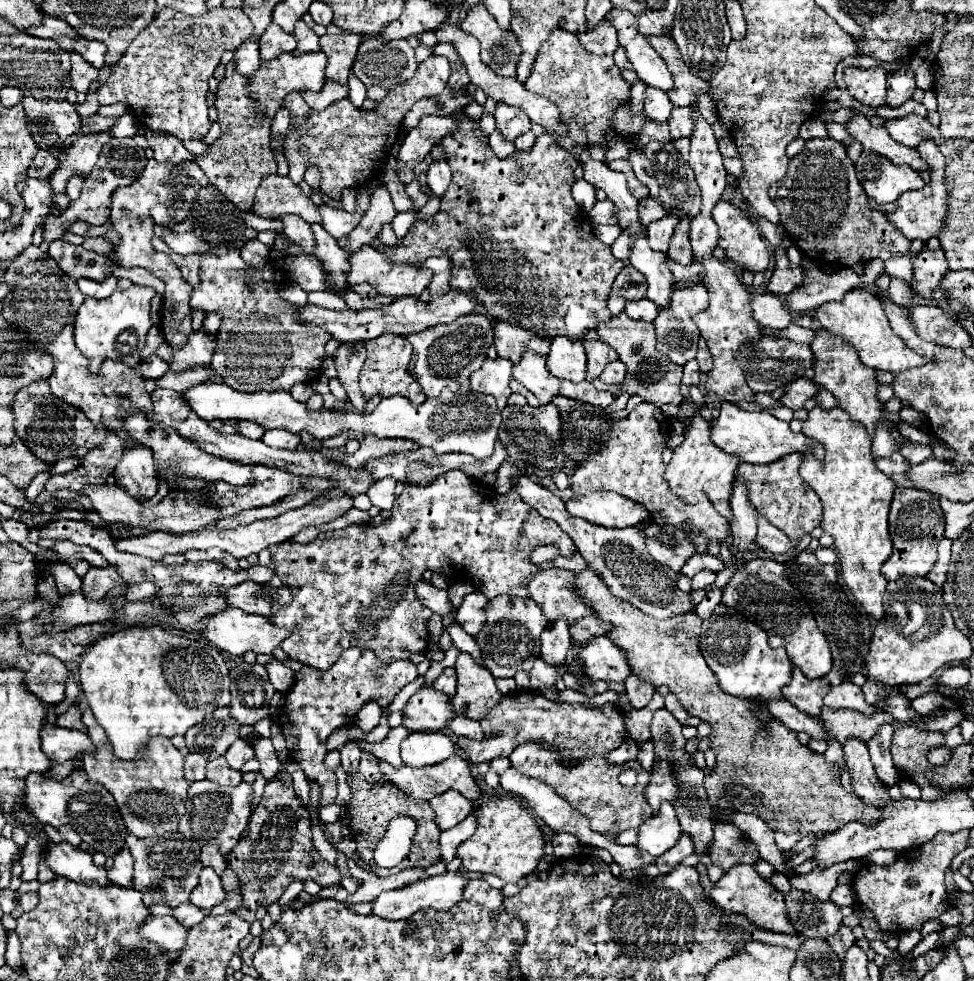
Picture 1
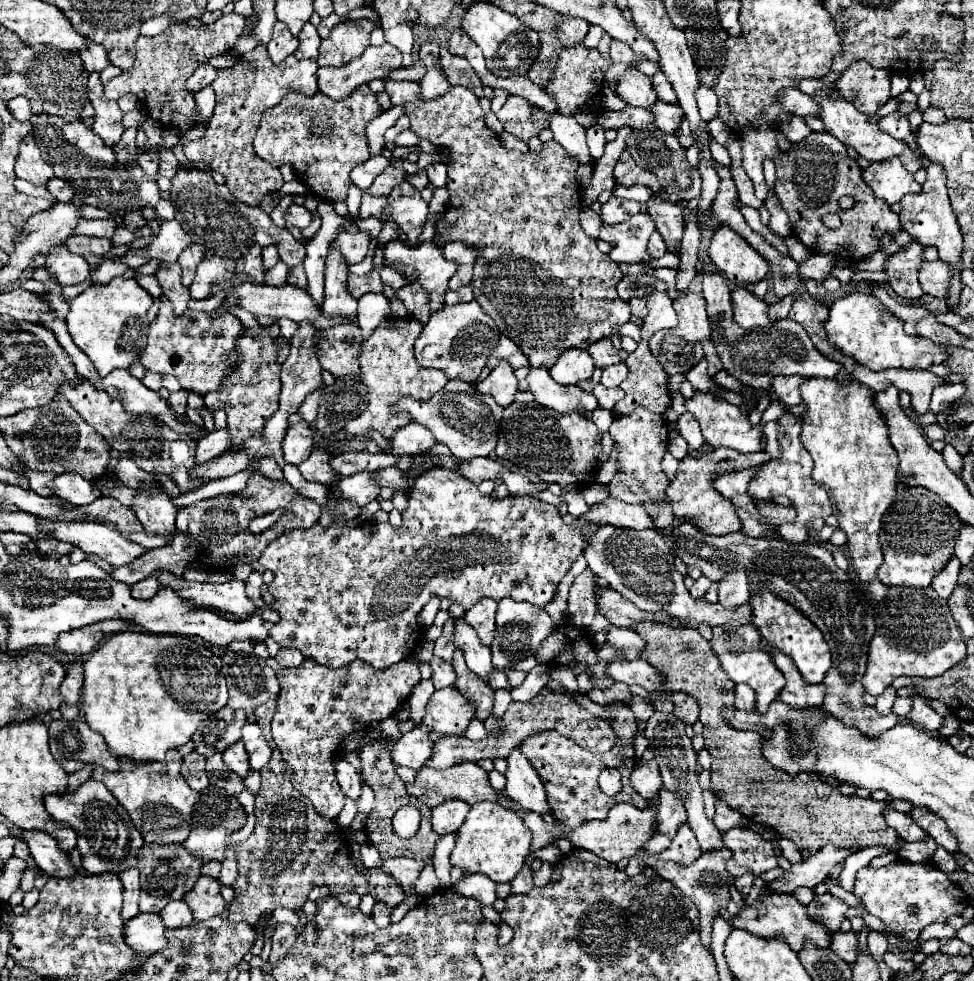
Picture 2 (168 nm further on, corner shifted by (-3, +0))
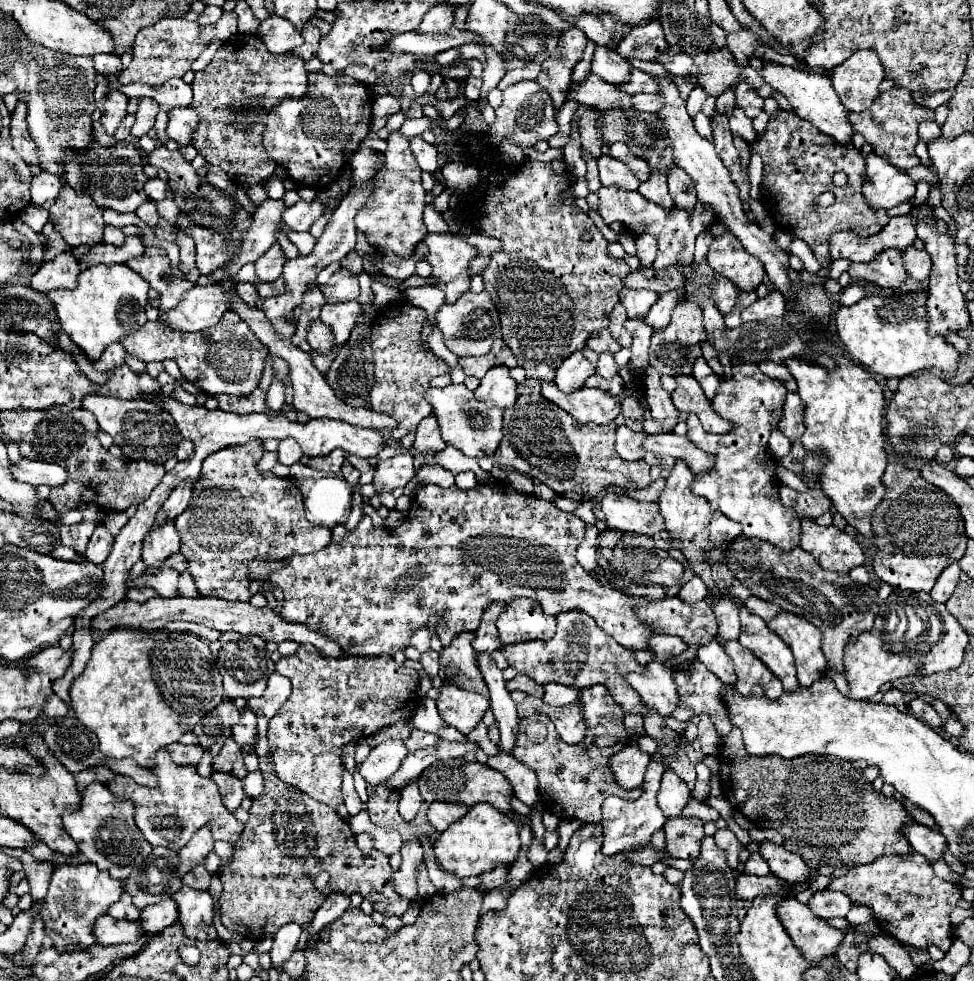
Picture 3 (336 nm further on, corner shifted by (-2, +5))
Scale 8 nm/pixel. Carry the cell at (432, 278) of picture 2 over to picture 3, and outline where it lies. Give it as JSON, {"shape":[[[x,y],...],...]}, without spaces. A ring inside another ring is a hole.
{"shape":[[[429,233],[423,241],[429,247],[425,261],[433,265],[431,275],[439,279],[439,287],[445,291],[447,303],[457,301],[461,293],[469,291],[469,263],[477,257],[477,247],[453,233]]]}

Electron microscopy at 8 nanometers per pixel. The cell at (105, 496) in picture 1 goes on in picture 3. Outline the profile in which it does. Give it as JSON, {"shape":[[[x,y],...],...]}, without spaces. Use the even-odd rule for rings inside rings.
{"shape":[[[21,457],[17,463],[11,463],[11,473],[17,481],[29,483],[33,487],[37,487],[37,485],[57,487],[57,485],[63,485],[67,479],[67,473],[65,473],[65,469],[61,469],[61,465],[33,461],[33,459],[25,459],[25,457]]]}

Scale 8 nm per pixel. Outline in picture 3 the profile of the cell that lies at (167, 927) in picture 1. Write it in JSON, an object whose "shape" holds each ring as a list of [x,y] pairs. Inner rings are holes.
{"shape":[[[109,915],[97,917],[97,921],[95,921],[91,931],[95,935],[95,943],[101,945],[101,947],[137,941],[137,937],[145,935],[139,921],[135,921],[135,923],[131,923],[131,921],[117,921],[117,919],[109,917]]]}

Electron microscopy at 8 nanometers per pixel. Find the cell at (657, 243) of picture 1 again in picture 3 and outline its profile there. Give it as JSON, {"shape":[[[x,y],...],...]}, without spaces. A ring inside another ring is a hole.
{"shape":[[[641,235],[635,239],[637,245],[637,257],[641,261],[641,267],[651,267],[657,255],[657,239],[651,235]]]}

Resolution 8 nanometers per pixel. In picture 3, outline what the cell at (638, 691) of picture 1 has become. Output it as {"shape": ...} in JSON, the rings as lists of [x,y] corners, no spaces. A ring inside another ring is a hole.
{"shape":[[[625,715],[625,729],[629,739],[639,739],[645,731],[643,731],[643,717],[641,715]]]}

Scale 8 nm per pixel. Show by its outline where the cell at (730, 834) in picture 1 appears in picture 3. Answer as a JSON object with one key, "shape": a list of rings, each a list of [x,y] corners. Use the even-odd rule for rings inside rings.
{"shape":[[[761,843],[761,857],[769,863],[771,873],[785,879],[791,885],[809,883],[811,869],[805,867],[803,871],[803,859],[797,853],[789,853],[781,845],[775,843]]]}

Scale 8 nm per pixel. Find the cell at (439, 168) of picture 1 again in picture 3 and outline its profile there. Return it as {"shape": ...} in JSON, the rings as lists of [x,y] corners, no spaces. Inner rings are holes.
{"shape":[[[413,137],[411,139],[411,151],[419,163],[419,167],[423,171],[429,171],[429,173],[435,173],[437,169],[437,149],[435,145],[429,145],[425,143],[421,137]]]}

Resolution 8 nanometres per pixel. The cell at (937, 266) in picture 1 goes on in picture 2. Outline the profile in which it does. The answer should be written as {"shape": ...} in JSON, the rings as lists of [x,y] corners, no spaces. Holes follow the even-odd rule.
{"shape":[[[910,242],[886,262],[888,282],[894,288],[894,292],[902,298],[924,296],[924,290],[920,288],[920,282],[918,282],[918,270],[920,270],[920,264],[924,262],[922,252],[924,248],[918,242]]]}

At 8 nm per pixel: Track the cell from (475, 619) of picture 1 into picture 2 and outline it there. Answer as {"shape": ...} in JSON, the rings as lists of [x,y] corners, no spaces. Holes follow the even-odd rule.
{"shape":[[[484,598],[484,602],[478,602],[464,614],[464,620],[476,630],[478,638],[484,640],[484,646],[490,646],[494,640],[494,614],[496,602],[492,598]]]}

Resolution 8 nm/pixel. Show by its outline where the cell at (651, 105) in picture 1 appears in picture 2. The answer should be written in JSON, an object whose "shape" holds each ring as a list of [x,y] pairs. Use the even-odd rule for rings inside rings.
{"shape":[[[636,68],[628,70],[624,76],[618,78],[616,94],[622,96],[630,106],[640,106],[646,110],[650,110],[658,100],[650,76],[638,72]]]}

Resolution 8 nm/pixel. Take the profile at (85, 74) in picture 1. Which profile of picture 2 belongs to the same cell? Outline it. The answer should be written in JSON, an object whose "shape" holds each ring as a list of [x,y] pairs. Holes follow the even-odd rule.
{"shape":[[[90,74],[88,76],[88,98],[96,110],[92,132],[100,134],[100,138],[106,146],[114,146],[124,132],[122,110],[118,108],[116,102],[106,100],[102,90],[104,90],[104,86],[100,82],[100,74]]]}

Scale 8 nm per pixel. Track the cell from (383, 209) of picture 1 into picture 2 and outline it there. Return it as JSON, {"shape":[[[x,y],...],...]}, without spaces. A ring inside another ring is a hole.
{"shape":[[[356,232],[356,234],[340,234],[332,246],[338,246],[340,252],[344,254],[346,262],[350,264],[358,264],[366,258],[368,250],[370,250],[370,234],[368,232]]]}

